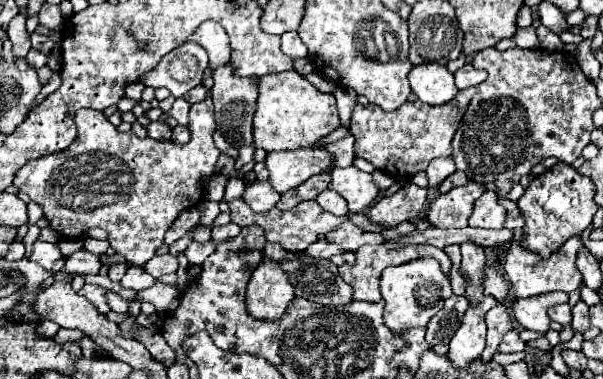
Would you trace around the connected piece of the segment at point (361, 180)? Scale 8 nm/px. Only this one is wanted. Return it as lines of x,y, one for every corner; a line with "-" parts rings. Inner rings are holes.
335,167
331,169
331,177
333,181
329,183
329,189
343,195
349,211
353,213
365,211
379,195
379,187
373,183
373,177
359,171
357,167

